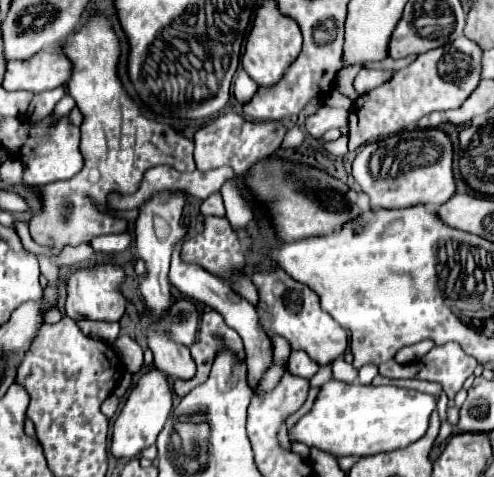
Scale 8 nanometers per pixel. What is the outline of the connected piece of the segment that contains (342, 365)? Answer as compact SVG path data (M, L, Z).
M344 354L339 356L332 364L333 379L352 383L357 378L357 375L358 371L353 367L353 365L344 360Z

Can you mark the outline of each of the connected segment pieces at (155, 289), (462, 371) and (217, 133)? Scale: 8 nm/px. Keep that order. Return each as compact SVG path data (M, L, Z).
M155 197L147 201L141 207L141 215L135 223L135 247L137 247L137 257L147 263L147 277L141 283L141 293L145 297L147 309L151 311L151 317L157 321L163 311L171 307L171 297L169 297L169 265L171 265L171 253L177 243L181 243L187 235L187 227L181 225L181 211L183 211L185 199L183 197Z
M447 343L441 347L433 347L421 363L409 363L409 365L399 365L397 361L387 361L379 365L379 373L391 379L407 377L407 379L425 379L425 381L435 381L441 383L443 391L447 393L449 399L455 397L455 393L463 387L465 379L475 371L477 361L467 355L459 343Z
M223 113L211 123L205 123L195 133L195 163L199 171L231 167L237 177L247 173L255 163L271 157L285 137L285 127L279 121L249 121L239 113Z

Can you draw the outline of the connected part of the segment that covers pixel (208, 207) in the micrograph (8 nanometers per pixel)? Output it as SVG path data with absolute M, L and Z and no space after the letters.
M215 193L211 197L207 197L201 205L201 213L203 215L217 215L217 217L223 217L225 215L225 207L223 207L223 199L221 199L221 193Z

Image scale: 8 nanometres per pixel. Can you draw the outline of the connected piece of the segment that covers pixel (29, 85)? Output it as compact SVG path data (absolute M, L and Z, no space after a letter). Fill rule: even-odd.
M39 51L29 59L7 61L7 73L3 89L7 91L31 91L41 93L55 89L71 79L73 63L63 53Z

